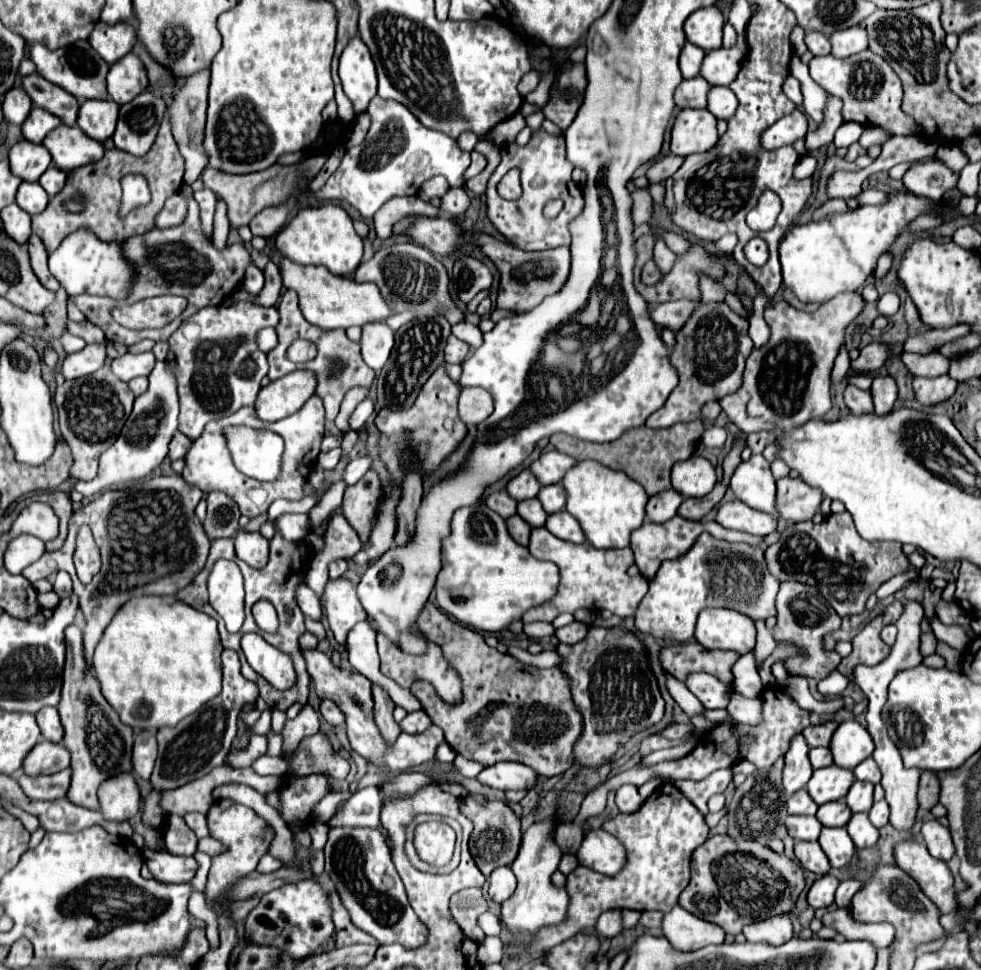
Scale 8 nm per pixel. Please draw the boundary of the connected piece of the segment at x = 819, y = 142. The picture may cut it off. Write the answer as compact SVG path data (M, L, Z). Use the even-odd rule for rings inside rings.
M828 96L828 104L824 110L824 120L822 124L816 129L814 134L806 136L806 150L818 150L820 146L826 146L833 142L834 134L838 126L844 122L842 114L838 116L836 112L840 112L842 108L842 100L838 100L836 96Z

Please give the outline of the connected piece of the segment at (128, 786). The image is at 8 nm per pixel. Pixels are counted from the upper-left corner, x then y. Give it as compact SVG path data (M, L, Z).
M118 774L106 780L98 790L100 810L104 820L122 822L138 814L140 792L132 774Z

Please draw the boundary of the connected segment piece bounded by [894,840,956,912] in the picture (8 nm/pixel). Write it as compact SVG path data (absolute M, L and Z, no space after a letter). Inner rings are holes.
M902 840L894 846L896 866L910 874L922 892L940 908L940 912L956 912L956 894L952 872L946 862L932 858L920 840Z

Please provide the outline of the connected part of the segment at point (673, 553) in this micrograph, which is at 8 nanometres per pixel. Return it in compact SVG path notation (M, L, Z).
M674 516L668 522L662 524L654 524L650 520L644 520L644 524L632 532L632 550L636 556L636 566L640 568L640 574L646 578L646 582L650 582L656 574L656 570L660 568L660 564L664 560L672 560L682 556L684 552L688 552L688 548L696 542L696 538L700 536L700 532L704 530L702 522L690 522L682 516Z

